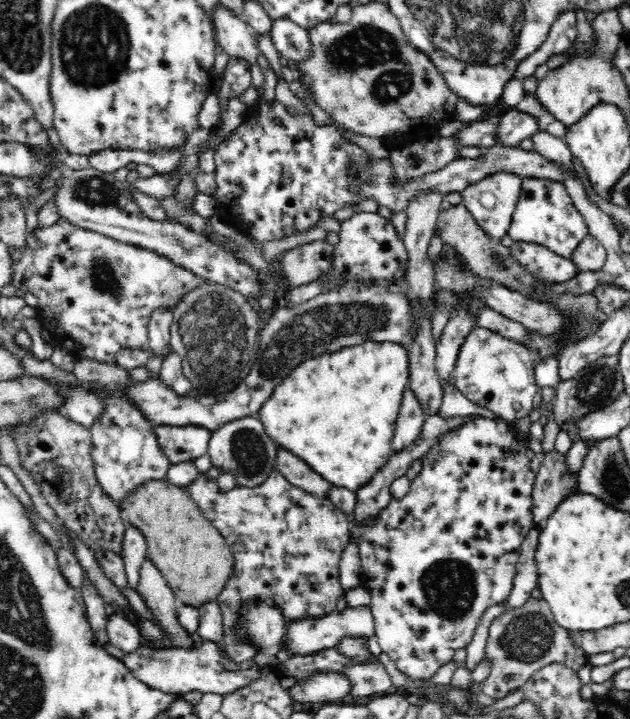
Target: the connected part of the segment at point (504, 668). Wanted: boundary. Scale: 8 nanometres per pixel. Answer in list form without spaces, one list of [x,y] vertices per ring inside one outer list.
[[[530,597],[522,606],[509,608],[495,618],[488,628],[487,642],[482,661],[489,670],[486,680],[480,682],[481,692],[500,700],[516,691],[539,668],[547,663],[564,662],[578,671],[583,666],[586,654],[570,640],[569,630],[558,626],[551,613],[550,605],[544,599]]]

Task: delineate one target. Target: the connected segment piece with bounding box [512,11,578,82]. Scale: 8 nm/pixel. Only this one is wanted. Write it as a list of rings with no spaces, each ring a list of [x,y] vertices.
[[[566,11],[564,14],[552,23],[547,39],[542,46],[528,56],[522,59],[522,62],[516,66],[514,76],[516,80],[526,80],[534,74],[534,70],[544,64],[552,56],[552,54],[560,54],[564,50],[568,50],[577,36],[577,16],[575,11]]]

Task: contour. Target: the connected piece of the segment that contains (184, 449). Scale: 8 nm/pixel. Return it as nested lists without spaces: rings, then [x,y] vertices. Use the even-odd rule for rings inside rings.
[[[156,425],[153,430],[158,448],[171,465],[195,460],[207,453],[211,431],[206,428],[195,425]]]

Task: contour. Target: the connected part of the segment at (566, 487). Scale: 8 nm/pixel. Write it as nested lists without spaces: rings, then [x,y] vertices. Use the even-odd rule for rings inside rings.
[[[554,450],[545,452],[532,486],[536,526],[543,525],[562,501],[579,492],[577,478],[578,472],[569,470],[564,454]]]

